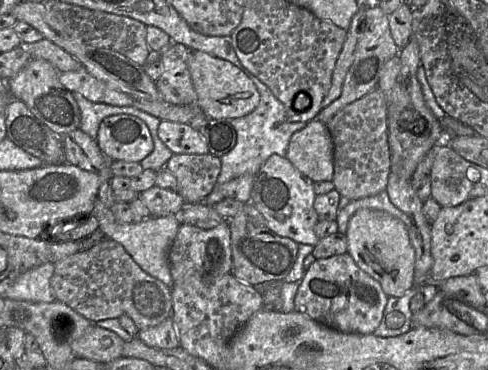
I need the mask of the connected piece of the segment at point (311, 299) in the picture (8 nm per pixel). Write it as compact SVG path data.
M344 253L325 259L316 259L305 271L294 299L295 311L343 333L372 334L384 316L388 295L380 283L361 270L350 254Z

